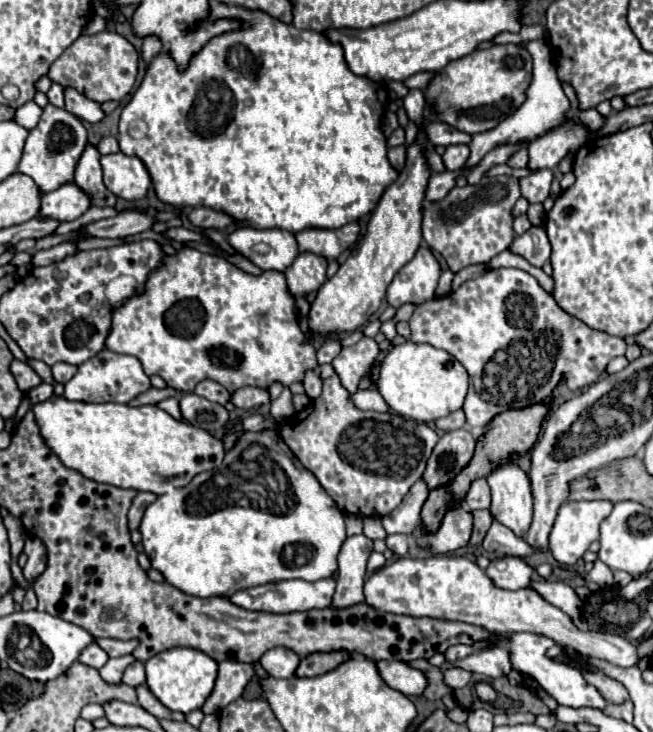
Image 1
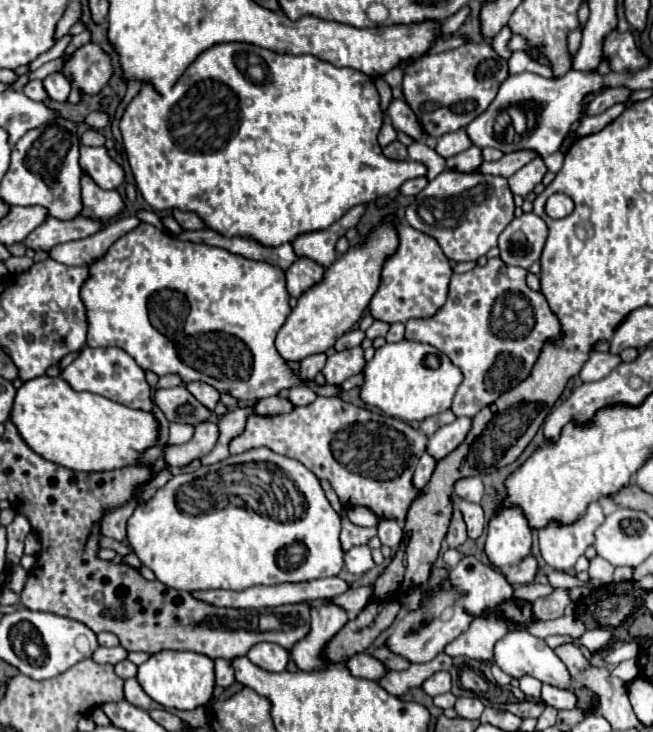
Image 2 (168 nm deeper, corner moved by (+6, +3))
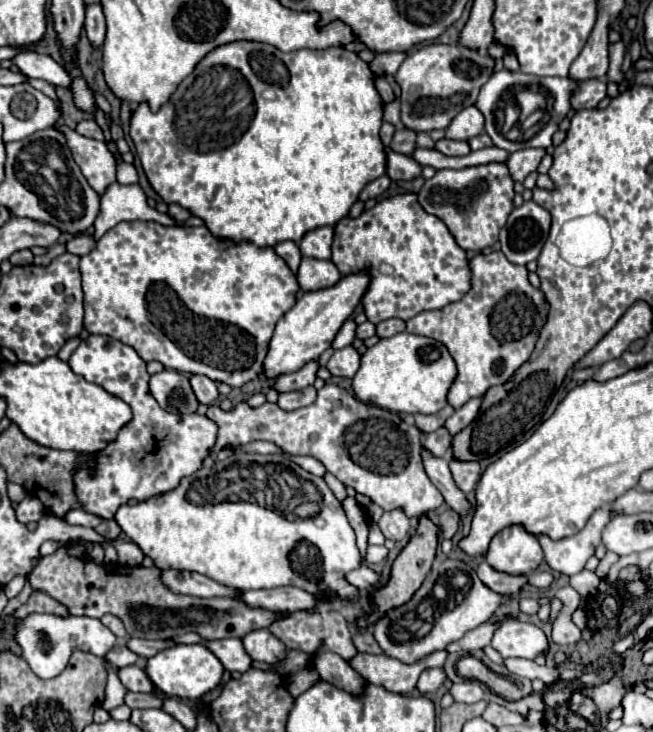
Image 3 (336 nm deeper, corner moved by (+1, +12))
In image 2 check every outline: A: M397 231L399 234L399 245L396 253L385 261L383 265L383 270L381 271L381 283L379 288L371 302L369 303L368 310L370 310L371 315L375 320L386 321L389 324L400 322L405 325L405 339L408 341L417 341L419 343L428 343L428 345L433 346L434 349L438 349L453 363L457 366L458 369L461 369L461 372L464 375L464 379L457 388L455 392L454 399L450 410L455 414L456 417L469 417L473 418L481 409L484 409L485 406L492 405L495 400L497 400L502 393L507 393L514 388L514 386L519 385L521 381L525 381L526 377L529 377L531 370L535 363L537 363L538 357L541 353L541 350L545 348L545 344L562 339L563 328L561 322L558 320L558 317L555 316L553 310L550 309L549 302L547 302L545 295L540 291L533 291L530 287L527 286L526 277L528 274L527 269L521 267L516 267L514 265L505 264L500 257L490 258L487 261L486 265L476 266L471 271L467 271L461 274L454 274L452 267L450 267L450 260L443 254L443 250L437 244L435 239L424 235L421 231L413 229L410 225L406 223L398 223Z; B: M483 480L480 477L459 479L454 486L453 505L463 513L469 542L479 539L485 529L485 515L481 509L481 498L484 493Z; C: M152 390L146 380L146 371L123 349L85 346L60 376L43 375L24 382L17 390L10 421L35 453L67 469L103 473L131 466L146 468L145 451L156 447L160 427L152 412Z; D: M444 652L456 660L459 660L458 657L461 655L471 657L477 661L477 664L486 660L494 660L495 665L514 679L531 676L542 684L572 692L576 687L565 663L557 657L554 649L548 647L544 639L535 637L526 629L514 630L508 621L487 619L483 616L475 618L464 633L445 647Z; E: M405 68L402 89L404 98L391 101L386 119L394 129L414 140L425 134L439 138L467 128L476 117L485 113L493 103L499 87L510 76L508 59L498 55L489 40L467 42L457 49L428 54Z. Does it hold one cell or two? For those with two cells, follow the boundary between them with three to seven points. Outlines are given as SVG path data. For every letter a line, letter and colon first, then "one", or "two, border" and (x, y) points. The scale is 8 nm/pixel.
A: two, border (453, 273), (450, 276), (446, 298), (442, 305), (430, 316), (409, 318), (403, 323)
B: two, border (453, 494), (466, 500), (478, 504)
C: two, border (59, 376), (75, 390), (94, 392), (126, 406), (151, 411)
D: two, border (513, 630), (507, 632), (494, 645), (492, 659)
E: two, border (404, 98), (404, 101), (417, 118), (421, 129), (425, 133)

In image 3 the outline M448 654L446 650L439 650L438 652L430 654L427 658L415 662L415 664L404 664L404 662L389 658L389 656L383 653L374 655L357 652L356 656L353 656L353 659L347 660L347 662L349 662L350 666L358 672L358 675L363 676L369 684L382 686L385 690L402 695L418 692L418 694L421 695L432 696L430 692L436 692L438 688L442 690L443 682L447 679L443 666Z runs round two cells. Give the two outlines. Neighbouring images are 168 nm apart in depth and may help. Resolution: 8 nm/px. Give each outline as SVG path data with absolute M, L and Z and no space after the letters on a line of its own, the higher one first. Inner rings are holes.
M439 650L415 664L404 664L383 653L374 655L357 652L356 656L347 662L369 684L382 686L390 692L407 695L416 692L416 684L421 672L426 668L443 667L448 654L446 650Z
M443 667L426 668L418 678L416 692L421 695L432 696L430 692L436 692L438 688L442 690L445 679L447 679L447 677Z

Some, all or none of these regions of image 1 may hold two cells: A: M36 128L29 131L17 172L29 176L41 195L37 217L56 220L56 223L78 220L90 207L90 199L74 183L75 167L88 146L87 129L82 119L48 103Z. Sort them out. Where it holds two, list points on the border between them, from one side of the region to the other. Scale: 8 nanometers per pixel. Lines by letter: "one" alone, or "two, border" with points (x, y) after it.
A: two, border (73, 183), (65, 183), (61, 187), (41, 195)

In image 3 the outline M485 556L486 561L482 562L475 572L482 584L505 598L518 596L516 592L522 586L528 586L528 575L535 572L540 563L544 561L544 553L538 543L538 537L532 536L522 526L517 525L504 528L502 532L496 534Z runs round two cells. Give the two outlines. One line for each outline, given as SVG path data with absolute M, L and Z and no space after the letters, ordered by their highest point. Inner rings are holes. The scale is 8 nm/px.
M517 525L504 528L496 534L485 556L486 562L494 570L511 576L528 577L544 561L538 537Z
M486 561L482 562L475 572L477 572L482 584L485 584L492 592L496 592L505 598L518 596L516 592L518 592L522 586L528 586L528 577L511 576L510 574L505 574L505 572L498 572L494 570L492 566L489 566Z

